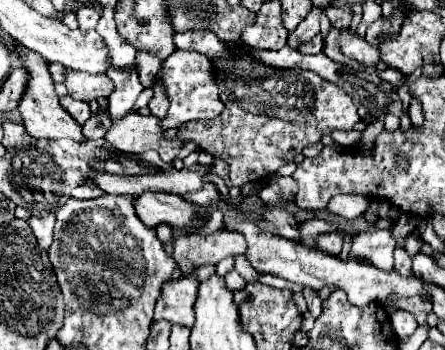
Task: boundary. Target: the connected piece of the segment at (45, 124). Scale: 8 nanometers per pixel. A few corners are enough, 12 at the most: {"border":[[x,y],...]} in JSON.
{"border":[[22,47],[30,83],[20,105],[34,139],[88,141],[60,107],[52,75],[38,53]]}

